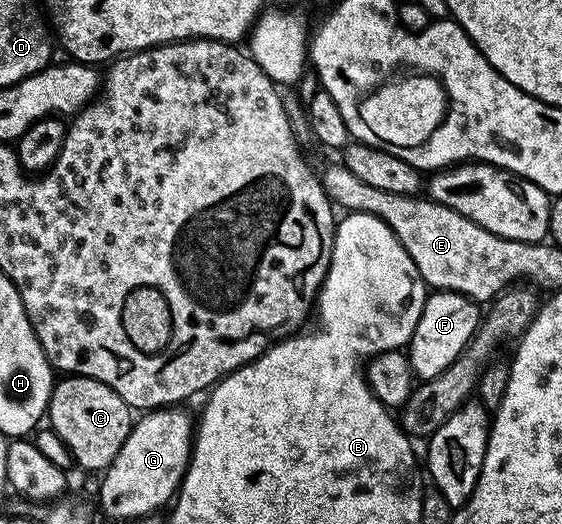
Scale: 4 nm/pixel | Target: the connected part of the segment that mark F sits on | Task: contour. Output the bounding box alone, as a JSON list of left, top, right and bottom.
[406,291,481,381]

